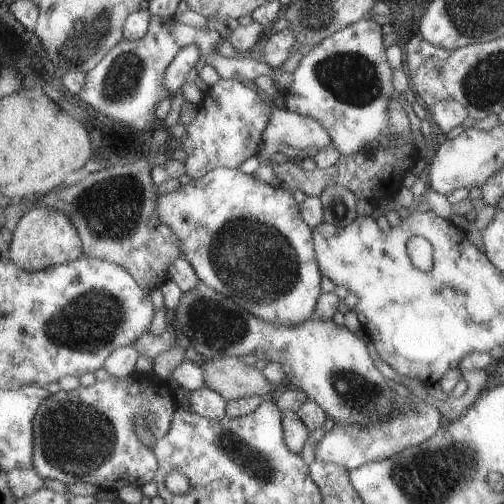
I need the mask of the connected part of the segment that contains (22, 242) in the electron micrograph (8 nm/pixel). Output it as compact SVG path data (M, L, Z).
M35 205L19 219L14 229L8 258L27 272L39 272L59 264L71 263L84 255L83 242L75 224L57 208Z

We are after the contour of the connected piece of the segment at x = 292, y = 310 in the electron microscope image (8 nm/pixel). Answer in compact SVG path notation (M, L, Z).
M219 167L213 169L211 172L205 174L201 178L191 180L188 184L180 184L179 188L173 192L165 194L159 194L159 200L157 200L157 212L161 216L161 220L165 220L165 224L169 224L175 234L179 236L181 240L181 250L185 254L185 258L194 264L195 272L199 276L200 282L207 284L211 288L221 292L225 296L235 300L239 304L240 308L247 310L249 314L257 316L259 320L265 320L269 324L279 324L279 326L297 326L297 324L303 324L307 320L314 317L315 308L321 298L321 280L323 280L323 272L316 259L316 252L314 251L314 232L311 226L303 220L301 216L301 205L293 192L285 190L285 188L277 187L272 184L267 184L257 180L255 176L245 174L240 169L230 169L227 167Z

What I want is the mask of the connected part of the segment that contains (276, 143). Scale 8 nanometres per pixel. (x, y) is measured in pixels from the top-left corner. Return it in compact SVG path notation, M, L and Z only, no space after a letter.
M273 104L272 116L263 132L257 157L261 163L269 163L271 156L281 152L284 146L302 151L312 146L325 148L331 142L333 138L327 127L315 118L281 110Z

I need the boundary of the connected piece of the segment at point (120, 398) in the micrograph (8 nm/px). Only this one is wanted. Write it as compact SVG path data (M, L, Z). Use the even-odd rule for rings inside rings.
M136 371L125 378L109 375L105 380L95 381L88 387L79 385L72 391L61 389L51 394L41 404L35 417L33 468L44 479L55 478L66 483L89 482L97 486L99 490L119 492L121 485L129 486L129 484L142 488L145 484L155 481L158 458L151 446L139 440L137 420L143 420L147 430L158 441L171 430L173 416L178 407L179 403L174 389L153 372Z

